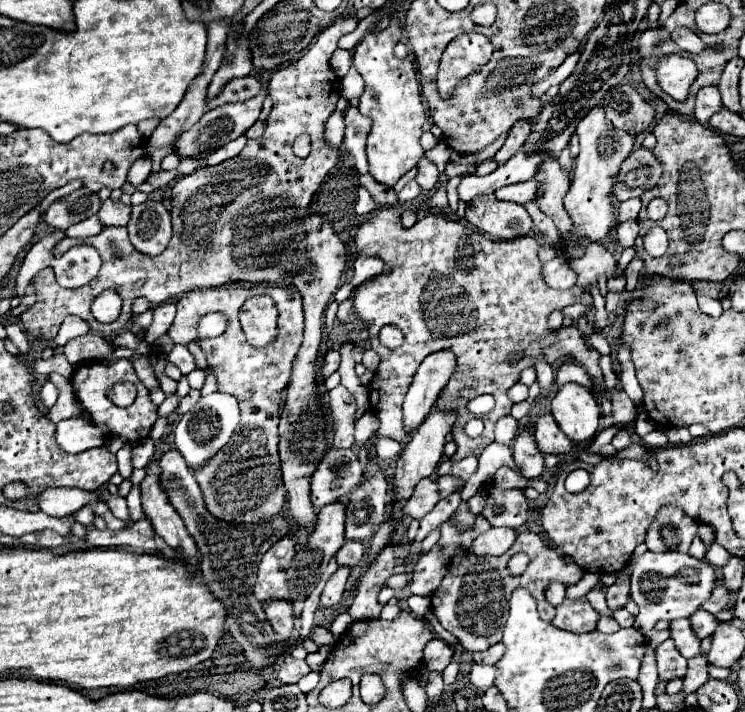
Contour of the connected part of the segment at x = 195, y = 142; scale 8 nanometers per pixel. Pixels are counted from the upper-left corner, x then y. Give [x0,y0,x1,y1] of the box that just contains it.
[174,87,268,159]

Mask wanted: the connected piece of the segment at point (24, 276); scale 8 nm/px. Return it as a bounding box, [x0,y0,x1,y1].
[16,231,64,299]

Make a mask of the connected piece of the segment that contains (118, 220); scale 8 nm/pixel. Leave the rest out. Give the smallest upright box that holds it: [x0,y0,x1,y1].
[98,201,130,225]

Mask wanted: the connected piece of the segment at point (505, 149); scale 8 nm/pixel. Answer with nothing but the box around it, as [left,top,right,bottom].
[494,119,532,165]

